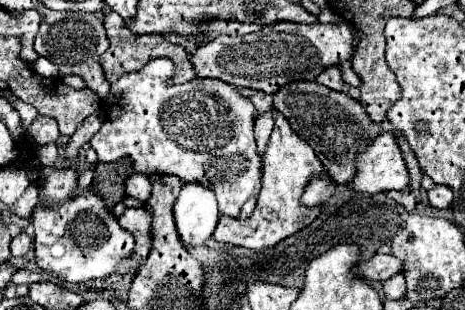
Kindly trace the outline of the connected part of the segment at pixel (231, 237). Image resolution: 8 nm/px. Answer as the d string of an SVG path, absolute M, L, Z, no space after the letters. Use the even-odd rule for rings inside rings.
M277 113L275 127L267 143L267 151L263 155L263 191L259 193L255 211L251 213L251 217L243 221L237 217L221 215L213 237L221 243L259 251L265 247L273 247L287 235L293 235L299 229L307 227L319 215L321 207L303 207L299 203L299 195L303 193L309 175L315 171L323 171L323 165L319 163L315 151L291 129L287 117Z

